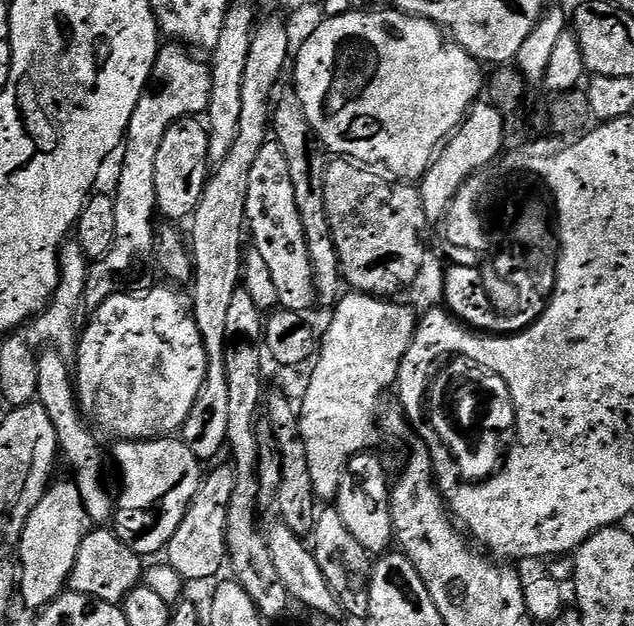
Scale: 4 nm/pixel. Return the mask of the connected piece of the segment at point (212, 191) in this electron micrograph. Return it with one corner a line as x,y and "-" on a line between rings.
271,18
268,22
260,21
251,35
251,47
249,48
249,60
245,60
245,80
241,84
241,96
243,97
243,115
237,132
237,140
229,152
229,156
223,162
218,163
219,170
210,175
207,187
201,196
201,204
197,204
194,214
189,219
191,225
191,238
189,248
193,257
193,287
195,291
189,294
191,314
195,318
197,330
204,341
207,353
207,375
204,384
197,393
197,398
189,411
189,416
181,429
181,441
201,460
215,458
227,444
229,432
229,379
225,376
225,327
229,313
229,303
233,301
233,292
241,289
243,277
243,256
245,245
245,227
247,226
247,193
249,192
249,171
257,161
257,152
269,140
273,130
273,99
276,97
275,85
283,74
283,69
288,69
289,59
293,54
293,42
291,46
291,34
287,26
279,18

